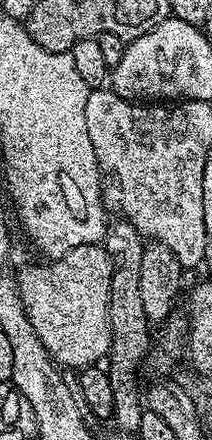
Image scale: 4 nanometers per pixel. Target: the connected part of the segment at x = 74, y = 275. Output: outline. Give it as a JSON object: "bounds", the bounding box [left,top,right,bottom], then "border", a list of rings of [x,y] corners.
{"bounds":[20,244,110,371],"border":[[[101,244],[81,245],[49,264],[50,269],[34,269],[20,281],[32,327],[55,365],[73,371],[97,366],[110,352],[110,257]]]}

